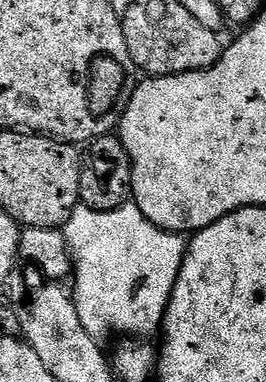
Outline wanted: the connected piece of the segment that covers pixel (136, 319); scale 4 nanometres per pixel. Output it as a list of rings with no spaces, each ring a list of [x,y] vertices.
[[[132,201],[113,212],[96,212],[95,209],[78,205],[63,230],[67,245],[73,251],[75,274],[71,279],[71,294],[79,321],[83,321],[83,329],[94,337],[109,335],[112,331],[129,335],[125,337],[149,337],[145,335],[153,335],[156,331],[158,334],[165,322],[165,314],[185,260],[186,240],[180,234],[159,230],[154,223],[147,221],[147,217],[143,217]]]

